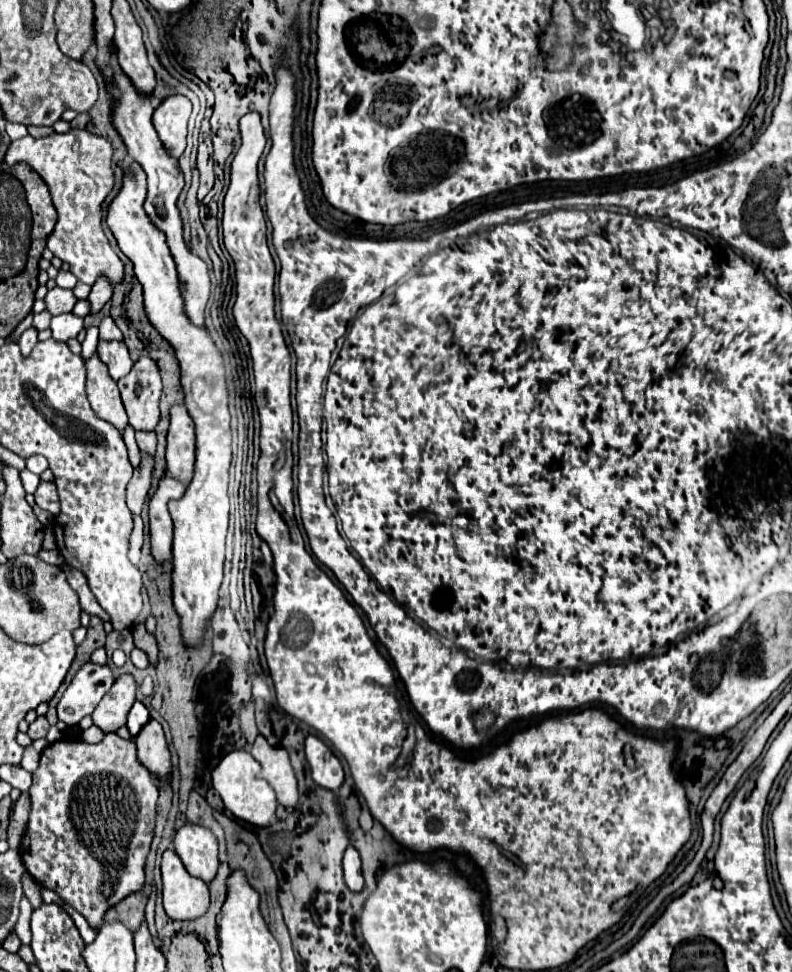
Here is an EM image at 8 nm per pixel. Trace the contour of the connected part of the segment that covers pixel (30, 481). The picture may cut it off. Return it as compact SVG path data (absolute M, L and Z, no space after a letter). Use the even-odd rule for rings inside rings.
M20 470L20 478L22 478L22 484L24 484L24 490L26 490L28 494L32 494L32 492L36 490L38 482L40 482L40 476L32 474L30 470Z

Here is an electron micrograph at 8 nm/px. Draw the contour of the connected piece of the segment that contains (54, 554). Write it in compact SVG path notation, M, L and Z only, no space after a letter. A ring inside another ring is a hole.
M58 549L51 550L51 551L44 551L41 550L38 553L38 556L45 562L62 567L65 564L64 557L60 554Z

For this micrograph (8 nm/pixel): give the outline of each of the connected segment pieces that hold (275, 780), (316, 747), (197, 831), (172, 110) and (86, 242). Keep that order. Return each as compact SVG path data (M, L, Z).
M262 734L256 736L254 744L248 746L248 752L262 764L262 778L276 790L278 802L296 808L298 788L288 752L284 748L270 746Z
M318 736L306 738L306 760L310 764L312 778L318 786L328 790L336 790L342 786L344 782L342 764Z
M186 822L174 836L174 850L190 876L210 882L218 870L218 842L210 828Z
M182 94L168 96L154 110L152 124L166 152L174 158L180 158L180 154L186 148L186 122L188 122L190 112L192 112L192 104Z
M70 130L66 134L52 134L46 138L24 136L20 140L14 140L6 152L8 166L14 166L18 162L26 162L34 172L40 174L58 212L54 232L46 238L46 248L56 258L70 264L70 272L84 284L94 284L96 276L100 274L108 276L112 284L120 282L124 268L102 232L100 216L100 204L114 184L110 168L110 142L88 130Z

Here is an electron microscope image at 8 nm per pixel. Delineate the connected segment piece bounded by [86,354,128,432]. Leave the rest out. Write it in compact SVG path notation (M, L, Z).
M98 354L86 360L86 370L88 370L86 392L88 392L90 406L100 418L110 420L122 432L124 426L128 424L128 416L126 410L122 408L116 380L112 380L112 376L106 372L106 364L98 360Z

